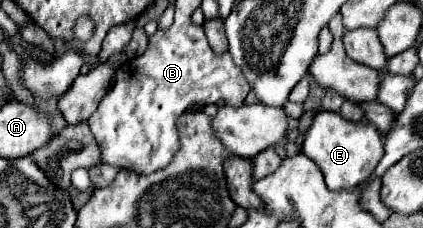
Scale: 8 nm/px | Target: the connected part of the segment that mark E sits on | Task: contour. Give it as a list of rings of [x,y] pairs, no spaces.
[[[318,111],[312,125],[306,131],[302,151],[320,167],[330,191],[352,189],[366,181],[376,169],[378,161],[384,155],[384,143],[380,131],[368,121],[346,121],[340,113]]]

